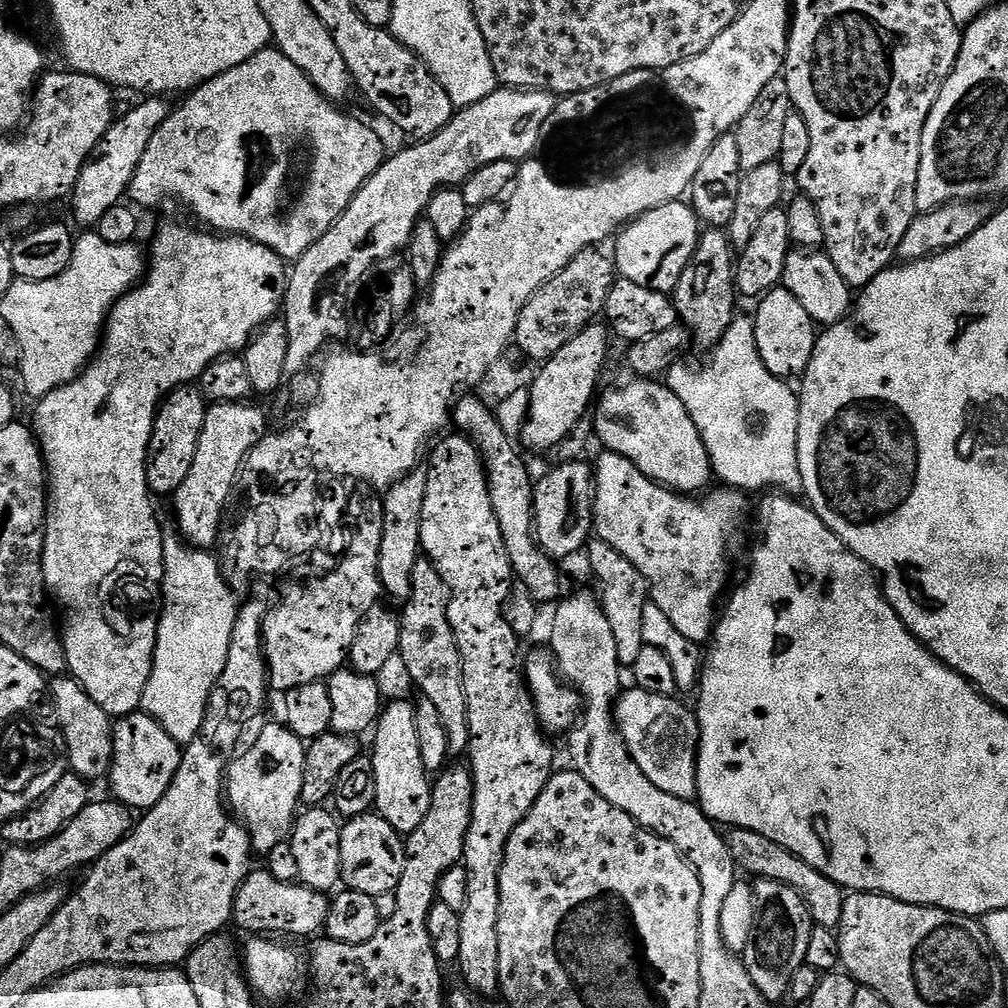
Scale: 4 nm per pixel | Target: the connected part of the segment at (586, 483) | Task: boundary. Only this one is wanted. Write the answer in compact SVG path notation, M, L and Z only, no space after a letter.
M583 459L557 463L553 472L537 479L534 484L534 518L536 519L536 540L540 548L550 557L572 556L587 545L594 532L594 504L590 499L590 489L594 484L594 468L591 463L584 464Z

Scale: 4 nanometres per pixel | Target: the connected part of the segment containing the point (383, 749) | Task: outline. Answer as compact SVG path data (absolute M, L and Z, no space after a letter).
M396 700L385 707L376 721L370 759L374 766L374 786L376 787L375 811L394 830L407 834L422 826L422 818L430 811L433 781L422 766L422 753L418 750L418 730L414 730L415 707L404 700Z

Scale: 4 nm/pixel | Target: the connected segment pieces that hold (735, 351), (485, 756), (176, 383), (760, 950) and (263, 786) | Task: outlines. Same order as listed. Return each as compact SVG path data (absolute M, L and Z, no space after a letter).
M737 315L733 319L731 326L726 330L726 334L722 334L722 338L718 341L715 348L711 349L708 365L705 368L691 368L685 362L677 362L668 369L666 373L666 383L668 389L674 394L678 394L678 398L682 398L682 406L686 406L686 410L690 414L690 418L694 422L694 426L698 426L698 434L704 443L704 449L708 452L708 457L712 463L712 470L715 479L721 485L737 490L743 490L745 493L752 492L763 493L765 490L779 490L781 493L787 494L793 498L799 497L804 491L804 483L802 482L802 474L798 466L798 418L800 417L800 397L794 391L787 379L770 374L770 370L766 370L766 362L762 362L762 354L758 354L758 338L754 338L754 326L752 325L753 317L751 315Z
M451 434L445 440L437 439L434 447L431 449L432 457L426 460L428 469L428 481L426 482L426 502L422 502L422 534L420 535L420 546L423 555L438 570L438 574L442 574L442 578L448 587L448 621L454 630L454 638L456 645L460 651L460 661L462 662L462 682L464 683L464 693L466 694L466 710L468 711L468 729L470 730L470 738L468 739L468 751L466 753L467 763L472 770L472 781L474 782L474 802L472 803L472 817L470 818L470 830L466 830L466 842L464 843L464 858L462 866L467 870L466 878L466 906L460 914L460 929L462 930L462 950L458 961L458 969L464 975L464 980L469 989L477 997L489 998L488 996L496 996L500 990L500 978L498 976L498 910L500 909L500 871L502 870L502 862L506 854L506 842L510 838L510 834L514 834L514 830L518 826L518 822L522 822L522 818L526 818L526 814L530 814L530 810L534 806L534 802L538 802L538 794L542 794L542 790L546 790L548 779L554 775L556 764L556 752L552 749L552 744L547 740L545 729L542 727L540 720L536 716L536 703L531 692L528 691L528 681L524 679L522 671L522 652L520 656L521 637L514 634L514 630L510 630L510 626L506 626L506 618L502 618L502 602L506 602L506 594L512 588L514 583L514 573L512 563L506 554L506 542L502 542L502 530L498 530L498 518L494 514L494 506L490 502L490 490L488 489L488 475L484 472L484 463L478 454L478 450L472 445L471 440L464 434Z
M164 224L156 232L152 240L152 257L146 260L146 271L139 285L127 292L122 299L112 307L108 314L108 323L102 333L100 347L92 357L87 368L68 384L55 388L50 394L39 397L36 408L36 424L34 435L39 443L44 457L46 469L46 491L48 493L48 513L44 519L44 587L48 589L51 599L64 611L62 616L62 635L64 649L68 659L68 672L72 679L77 680L113 718L128 716L142 705L142 694L146 690L146 682L152 673L152 659L156 649L156 625L160 622L162 607L162 585L164 582L164 533L160 528L160 520L156 517L154 497L148 491L148 447L154 430L156 414L168 393L183 384L199 381L201 374L216 360L225 356L243 353L249 340L270 320L277 319L284 303L284 291L288 288L288 273L286 261L274 250L262 246L258 242L248 240L244 236L229 236L217 234L211 230L191 228L188 224Z
M757 879L755 884L756 926L742 959L756 989L765 1000L775 1002L788 996L794 974L805 964L806 945L810 942L814 921L806 902L802 902L802 898L798 898L790 886L762 879Z
M283 723L268 724L257 734L252 748L246 749L244 753L241 751L226 769L227 807L234 813L236 819L248 829L252 847L257 853L270 853L274 850L274 846L285 843L291 837L292 825L296 823L298 809L301 807L300 795L304 777L305 751L305 741L295 736Z

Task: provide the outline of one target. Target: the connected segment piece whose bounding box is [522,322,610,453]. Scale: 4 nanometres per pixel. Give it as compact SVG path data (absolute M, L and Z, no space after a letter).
M603 323L588 324L577 336L570 338L570 342L566 342L558 354L539 365L540 373L536 381L530 384L529 412L522 435L525 449L528 447L536 452L551 453L582 423L587 412L589 415L597 395L596 383L608 360L608 336L609 329Z

